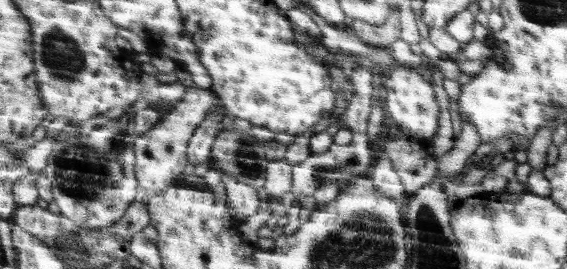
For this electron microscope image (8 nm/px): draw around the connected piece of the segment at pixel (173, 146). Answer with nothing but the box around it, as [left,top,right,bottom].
[136,85,224,198]

